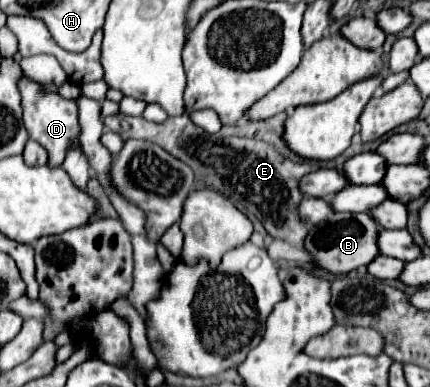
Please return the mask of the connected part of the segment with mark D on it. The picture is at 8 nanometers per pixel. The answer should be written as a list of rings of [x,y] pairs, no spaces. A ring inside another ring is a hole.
[[[29,78],[19,82],[19,90],[23,96],[23,122],[29,132],[29,138],[39,142],[47,150],[47,154],[49,154],[47,166],[49,168],[61,166],[71,148],[81,148],[81,144],[79,144],[81,126],[79,126],[79,118],[77,118],[77,102],[65,100],[59,94],[57,96],[45,94],[41,90],[41,86]]]

